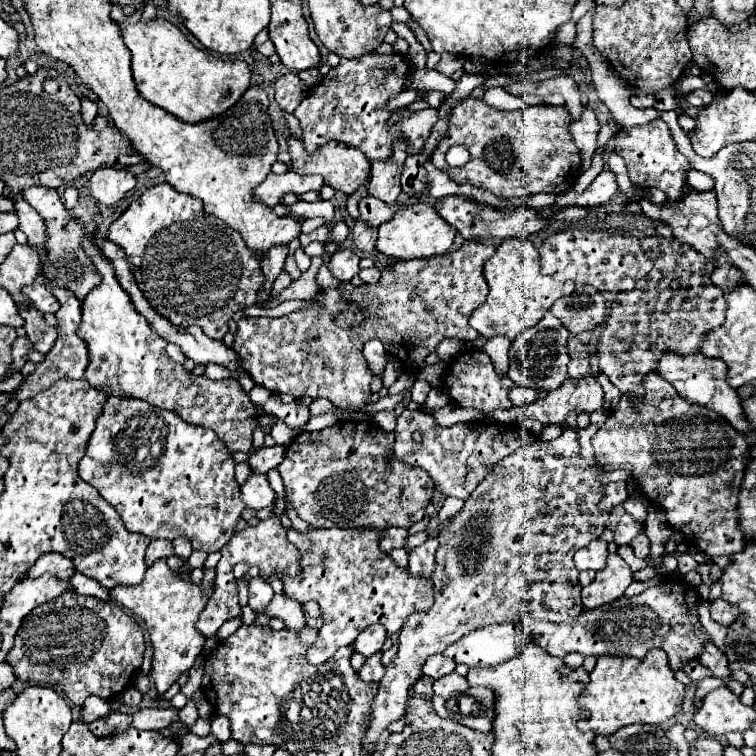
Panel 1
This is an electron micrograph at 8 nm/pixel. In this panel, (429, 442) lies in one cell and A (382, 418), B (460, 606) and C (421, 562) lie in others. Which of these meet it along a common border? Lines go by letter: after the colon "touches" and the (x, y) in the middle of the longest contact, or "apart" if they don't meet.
A: touches (396, 424)
B: touches (495, 465)
C: apart

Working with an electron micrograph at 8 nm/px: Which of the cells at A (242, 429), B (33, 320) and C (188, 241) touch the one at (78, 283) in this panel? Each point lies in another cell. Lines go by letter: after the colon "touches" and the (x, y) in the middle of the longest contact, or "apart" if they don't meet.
A: touches (89, 266)
B: apart
C: apart

